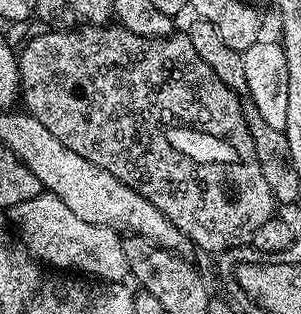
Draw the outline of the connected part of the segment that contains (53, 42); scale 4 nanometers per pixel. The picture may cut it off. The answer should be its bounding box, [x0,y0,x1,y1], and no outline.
[17,25,276,253]

